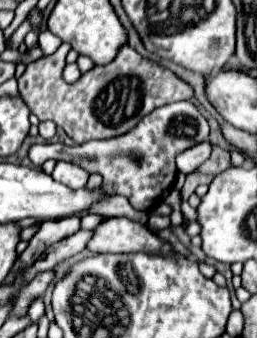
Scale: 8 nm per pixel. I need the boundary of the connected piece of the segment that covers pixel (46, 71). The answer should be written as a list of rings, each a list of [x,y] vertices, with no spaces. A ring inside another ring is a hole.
[[[63,42],[52,56],[42,56],[40,60],[30,62],[26,72],[18,78],[18,92],[40,122],[52,120],[76,144],[126,134],[154,108],[178,100],[192,100],[192,88],[186,82],[182,82],[168,68],[162,68],[160,64],[140,56],[128,44],[122,46],[114,62],[94,66],[74,84],[68,84],[62,72],[71,49],[70,44]]]

